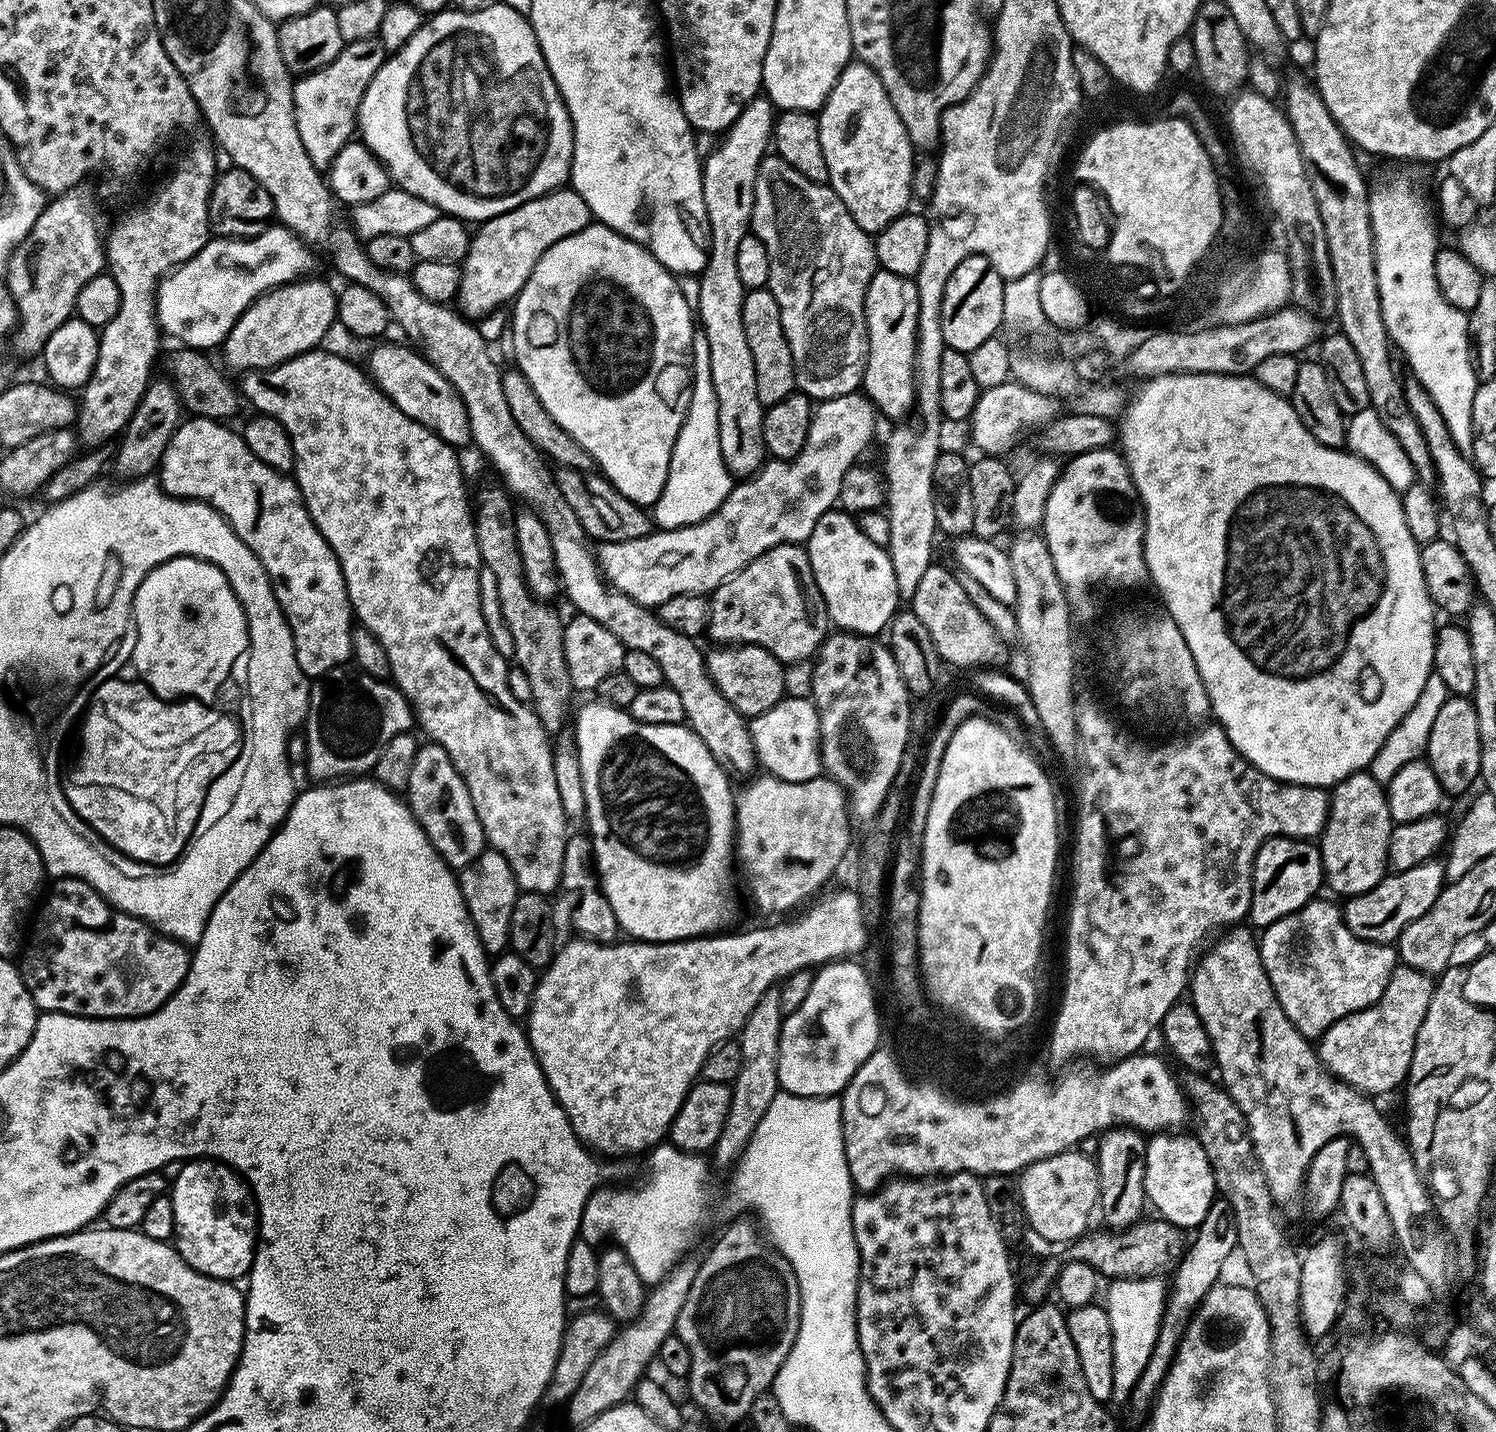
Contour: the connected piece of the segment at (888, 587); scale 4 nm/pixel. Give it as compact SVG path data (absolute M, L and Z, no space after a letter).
M843 510L822 514L806 547L814 582L824 599L829 621L842 632L879 637L891 624L901 603L888 549L870 542L870 538L862 534L859 523Z

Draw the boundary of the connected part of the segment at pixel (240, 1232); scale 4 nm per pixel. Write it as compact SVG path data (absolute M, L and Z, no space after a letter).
M211 1158L187 1161L176 1181L170 1184L174 1206L174 1247L194 1270L219 1280L233 1282L247 1277L252 1270L252 1257L258 1243L258 1209L251 1187L234 1168Z

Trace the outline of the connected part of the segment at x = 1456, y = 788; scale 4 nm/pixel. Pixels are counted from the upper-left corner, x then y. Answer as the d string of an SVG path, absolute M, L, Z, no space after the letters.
M1449 695L1438 710L1434 726L1430 726L1430 742L1426 753L1428 764L1438 778L1441 793L1460 796L1472 783L1480 780L1480 739L1478 738L1478 714L1471 699L1466 696Z

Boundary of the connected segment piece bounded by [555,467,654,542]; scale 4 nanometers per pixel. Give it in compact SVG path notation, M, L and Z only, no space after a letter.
M557 467L555 473L558 490L562 490L562 498L566 498L570 510L578 514L585 537L593 541L596 539L596 542L626 542L648 536L654 531L653 517L649 513L647 516L641 505L630 502L630 498L616 491L599 471L579 472L573 468Z

